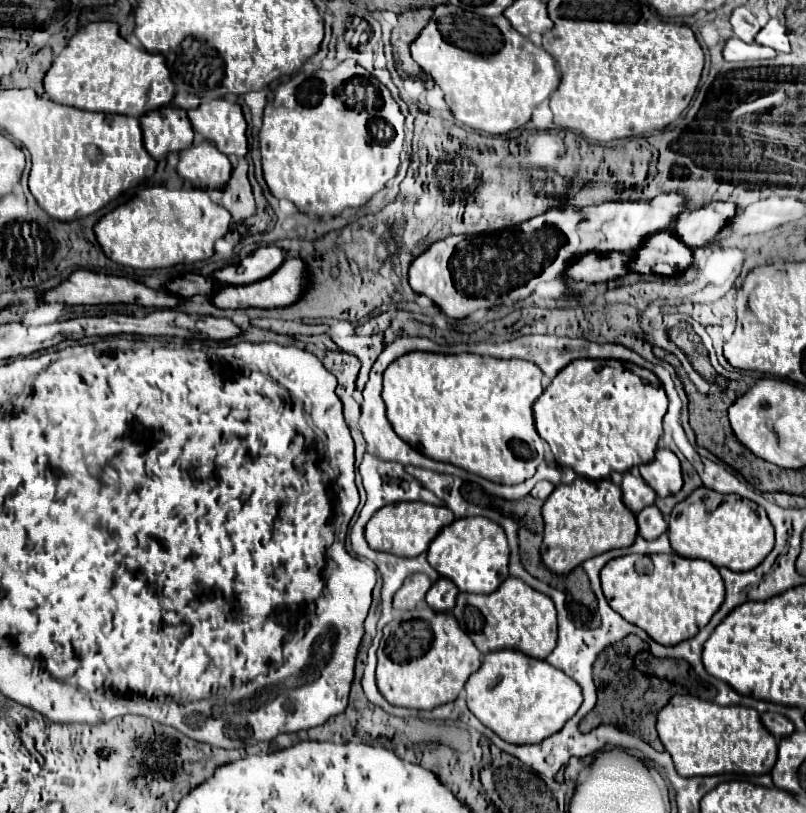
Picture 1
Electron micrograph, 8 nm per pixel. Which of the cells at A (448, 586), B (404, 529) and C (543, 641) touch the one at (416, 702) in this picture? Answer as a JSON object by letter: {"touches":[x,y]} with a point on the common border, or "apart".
{"A":{"touches":[436,609]},"B":"apart","C":{"touches":[466,633]}}

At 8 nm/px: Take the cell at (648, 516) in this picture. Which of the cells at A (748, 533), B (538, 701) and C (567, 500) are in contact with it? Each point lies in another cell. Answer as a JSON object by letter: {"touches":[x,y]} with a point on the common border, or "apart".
{"A":{"touches":[667,524]},"B":"apart","C":{"touches":[637,525]}}

